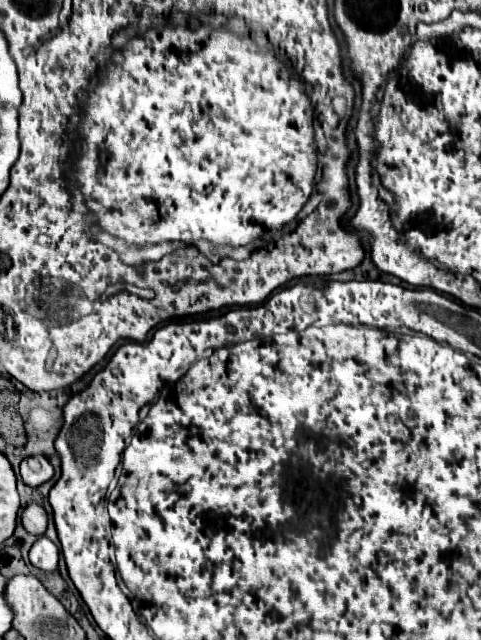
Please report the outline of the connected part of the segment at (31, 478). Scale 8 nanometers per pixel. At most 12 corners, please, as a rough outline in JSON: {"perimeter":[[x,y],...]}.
{"perimeter":[[28,456],[20,474],[28,486],[44,484],[54,470],[46,456]]}

